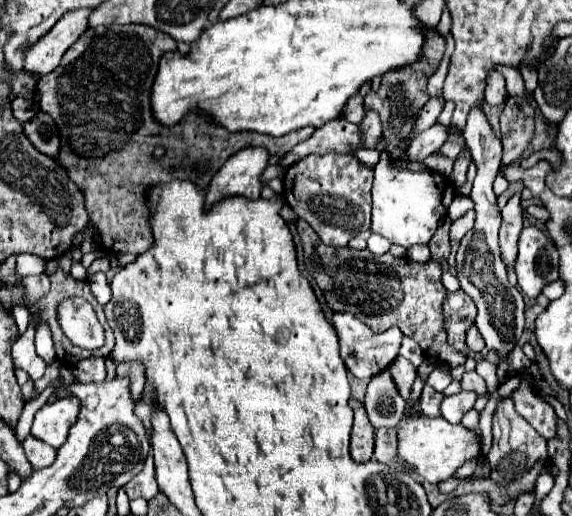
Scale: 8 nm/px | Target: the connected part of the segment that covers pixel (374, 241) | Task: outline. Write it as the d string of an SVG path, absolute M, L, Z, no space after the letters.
M371 234L369 236L369 242L367 242L367 248L373 252L373 254L385 254L385 252L389 252L389 242L385 240L385 238L381 238L381 236L377 236L377 234Z

